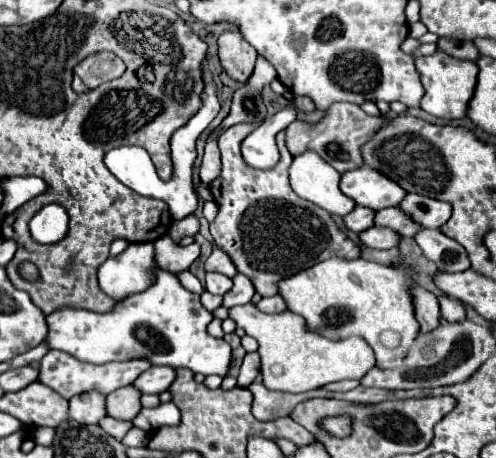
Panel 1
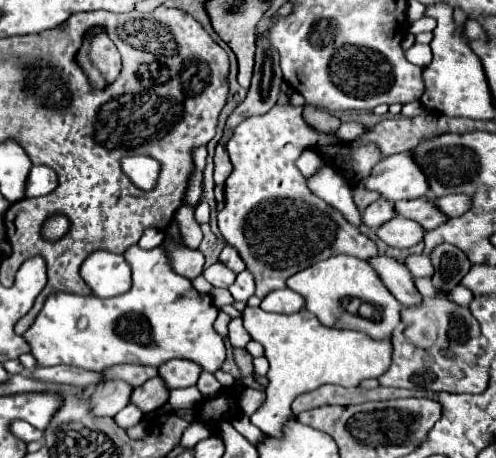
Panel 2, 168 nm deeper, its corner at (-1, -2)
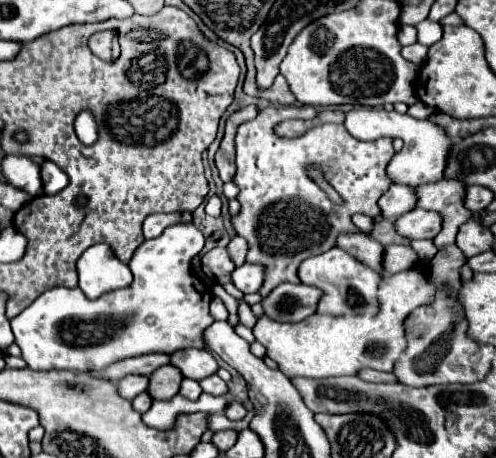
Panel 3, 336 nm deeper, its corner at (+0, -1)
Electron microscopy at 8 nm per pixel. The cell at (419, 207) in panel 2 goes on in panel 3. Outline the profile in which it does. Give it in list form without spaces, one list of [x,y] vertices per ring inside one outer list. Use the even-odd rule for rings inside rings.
[[[440,179],[438,183],[428,183],[416,187],[416,207],[426,211],[436,211],[442,217],[442,231],[434,239],[436,247],[454,243],[458,227],[466,223],[472,213],[464,207],[464,187],[454,179]]]

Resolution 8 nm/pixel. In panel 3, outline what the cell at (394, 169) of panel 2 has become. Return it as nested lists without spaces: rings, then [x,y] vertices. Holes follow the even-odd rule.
[[[362,106],[346,113],[344,127],[353,137],[362,141],[376,140],[382,136],[392,136],[404,141],[402,151],[396,153],[386,167],[386,173],[392,179],[392,183],[414,189],[414,187],[420,187],[426,183],[436,183],[442,179],[442,167],[446,165],[446,151],[450,149],[452,139],[442,129],[438,129],[434,123],[418,121],[408,115],[400,115],[396,111],[384,111],[380,107]]]

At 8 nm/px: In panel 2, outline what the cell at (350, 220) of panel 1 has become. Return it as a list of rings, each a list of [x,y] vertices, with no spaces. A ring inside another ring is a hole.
[[[379,198],[377,202],[373,202],[371,206],[367,206],[367,210],[363,212],[363,222],[369,228],[379,228],[381,224],[385,224],[387,220],[395,218],[395,208],[393,202]]]

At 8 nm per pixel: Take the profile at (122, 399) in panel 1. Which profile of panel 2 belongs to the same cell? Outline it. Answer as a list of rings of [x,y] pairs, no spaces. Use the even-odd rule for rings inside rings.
[[[155,376],[147,380],[143,386],[133,390],[131,402],[137,404],[145,414],[153,412],[157,408],[163,408],[163,404],[169,400],[169,388],[163,384],[161,376]]]

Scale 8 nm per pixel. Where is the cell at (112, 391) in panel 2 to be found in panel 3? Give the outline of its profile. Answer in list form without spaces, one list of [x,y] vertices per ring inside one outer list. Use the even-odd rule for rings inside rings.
[[[126,375],[124,379],[120,379],[116,383],[116,387],[118,387],[118,395],[122,399],[132,401],[136,395],[140,395],[142,391],[146,391],[148,377],[144,377],[144,375]]]

